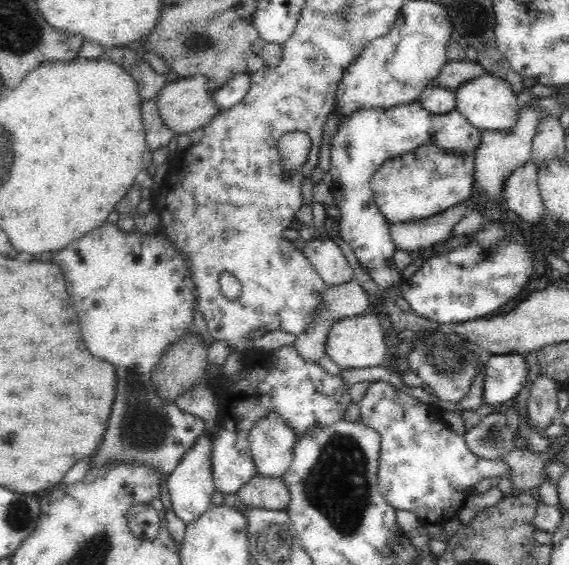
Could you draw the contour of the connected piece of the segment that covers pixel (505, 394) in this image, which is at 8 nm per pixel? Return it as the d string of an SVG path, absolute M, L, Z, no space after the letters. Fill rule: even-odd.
M520 354L491 355L484 368L483 404L503 408L524 387L528 372L525 358Z

